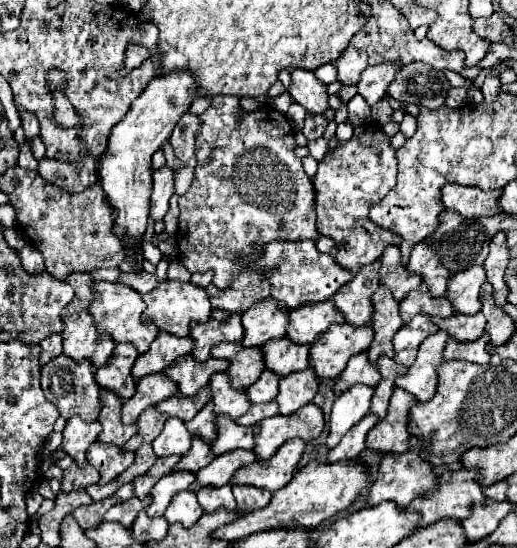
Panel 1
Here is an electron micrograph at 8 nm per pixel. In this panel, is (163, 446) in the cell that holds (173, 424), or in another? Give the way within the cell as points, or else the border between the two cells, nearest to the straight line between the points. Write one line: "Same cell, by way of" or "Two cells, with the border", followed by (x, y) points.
Same cell, by way of (173, 437)

